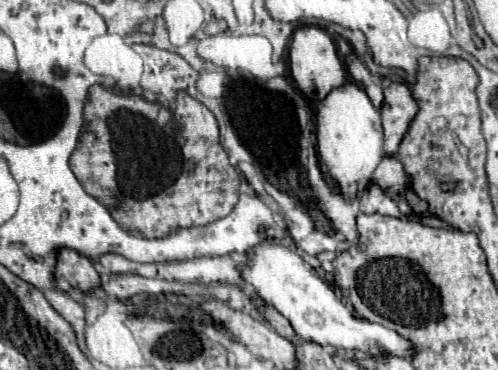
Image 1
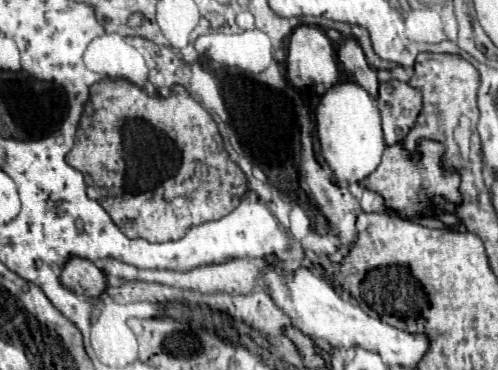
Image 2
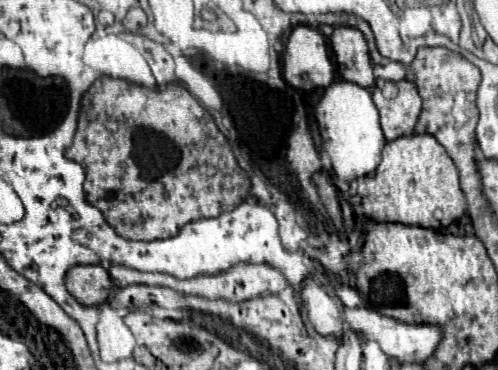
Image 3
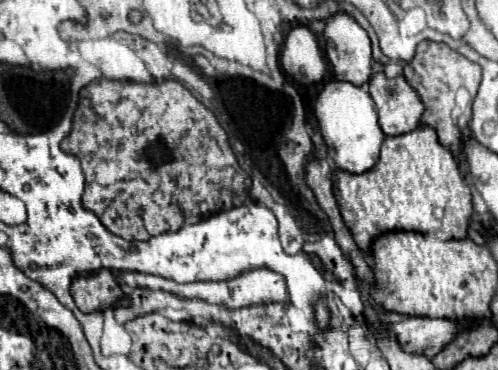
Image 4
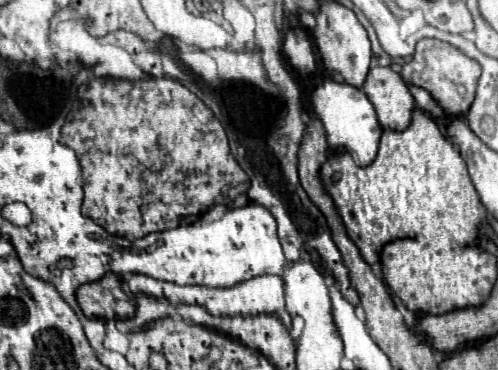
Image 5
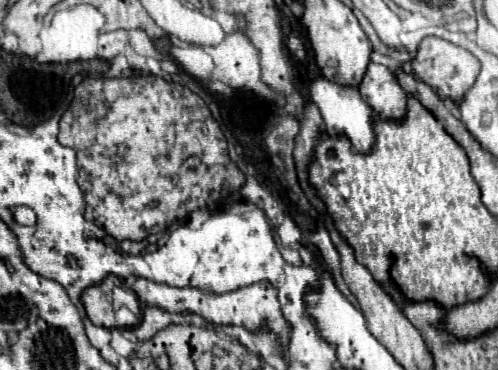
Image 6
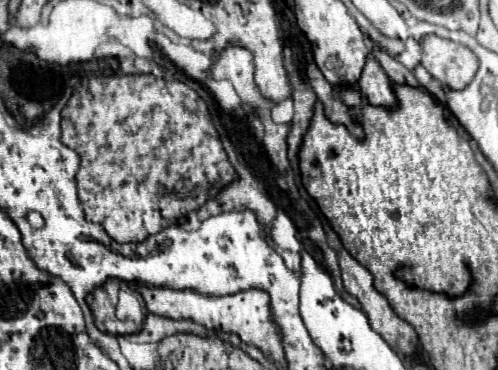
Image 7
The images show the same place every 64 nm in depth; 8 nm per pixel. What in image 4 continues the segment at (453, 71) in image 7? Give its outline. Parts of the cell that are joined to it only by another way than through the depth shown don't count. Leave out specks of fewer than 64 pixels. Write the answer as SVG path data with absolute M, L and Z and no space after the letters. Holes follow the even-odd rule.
M426 40L418 44L416 56L404 66L404 78L412 84L412 88L418 92L424 104L424 114L420 124L438 130L440 144L446 146L456 156L462 176L468 178L464 146L466 146L466 136L470 132L470 122L472 122L472 100L478 92L480 78L482 78L480 66L470 62L456 50L448 48L446 44Z

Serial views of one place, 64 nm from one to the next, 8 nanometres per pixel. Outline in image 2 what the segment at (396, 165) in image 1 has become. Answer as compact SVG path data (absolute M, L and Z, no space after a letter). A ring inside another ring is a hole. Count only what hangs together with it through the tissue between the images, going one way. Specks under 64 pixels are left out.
M420 140L418 150L420 150L422 158L420 158L420 162L414 162L414 160L410 160L408 152L400 144L388 146L384 150L380 166L362 182L362 186L378 192L386 200L386 204L392 208L392 212L402 212L406 216L418 216L432 204L430 202L432 196L444 196L446 200L460 202L460 192L458 192L460 176L456 176L456 172L444 170L440 166L444 146L434 140Z

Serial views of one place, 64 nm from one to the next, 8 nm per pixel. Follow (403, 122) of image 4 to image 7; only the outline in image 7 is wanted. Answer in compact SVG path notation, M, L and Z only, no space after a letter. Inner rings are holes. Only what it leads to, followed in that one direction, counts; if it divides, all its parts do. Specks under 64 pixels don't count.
M368 58L366 66L364 66L364 72L358 80L358 88L360 88L360 94L372 106L382 106L388 110L394 110L398 106L398 98L396 98L392 80L384 72L384 68L378 62L374 62L372 58Z

